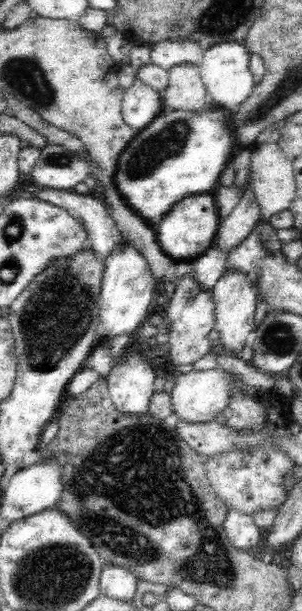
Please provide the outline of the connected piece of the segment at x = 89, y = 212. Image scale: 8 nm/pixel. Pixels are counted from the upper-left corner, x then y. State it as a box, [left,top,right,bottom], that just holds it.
[21,184,124,258]

